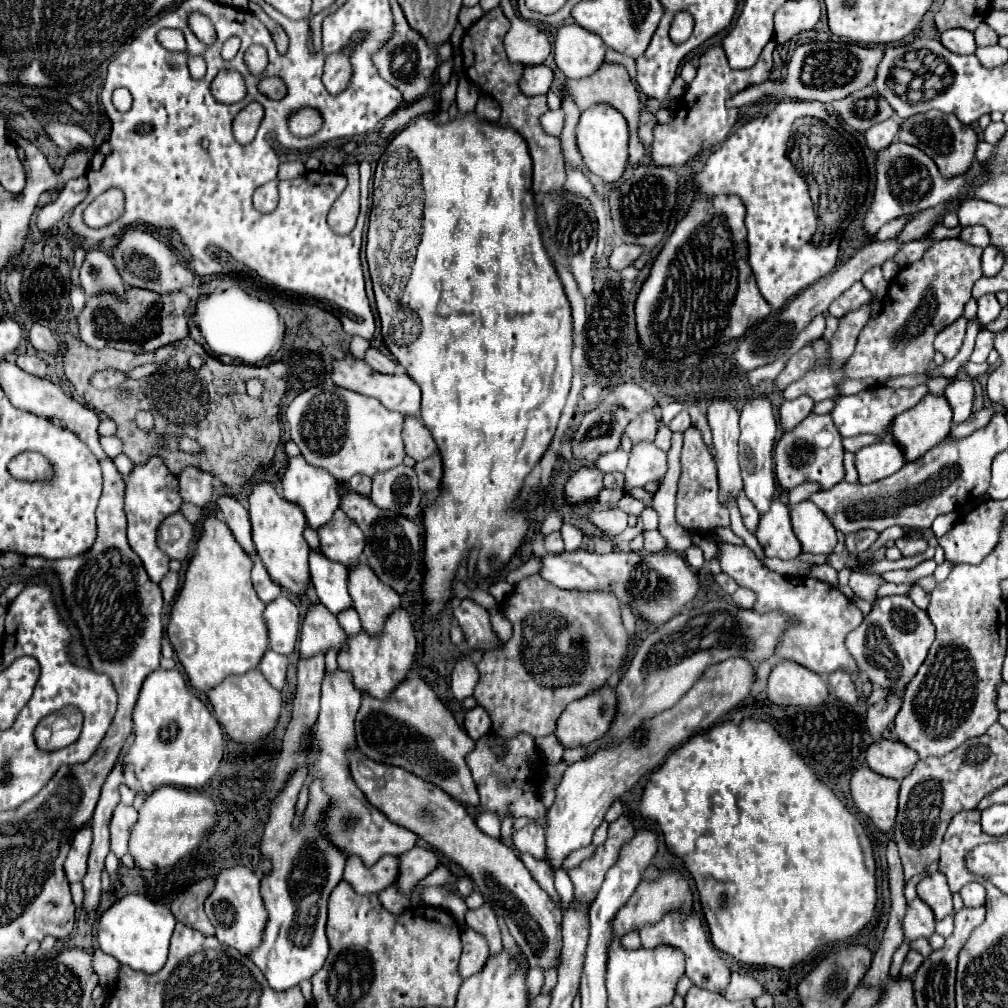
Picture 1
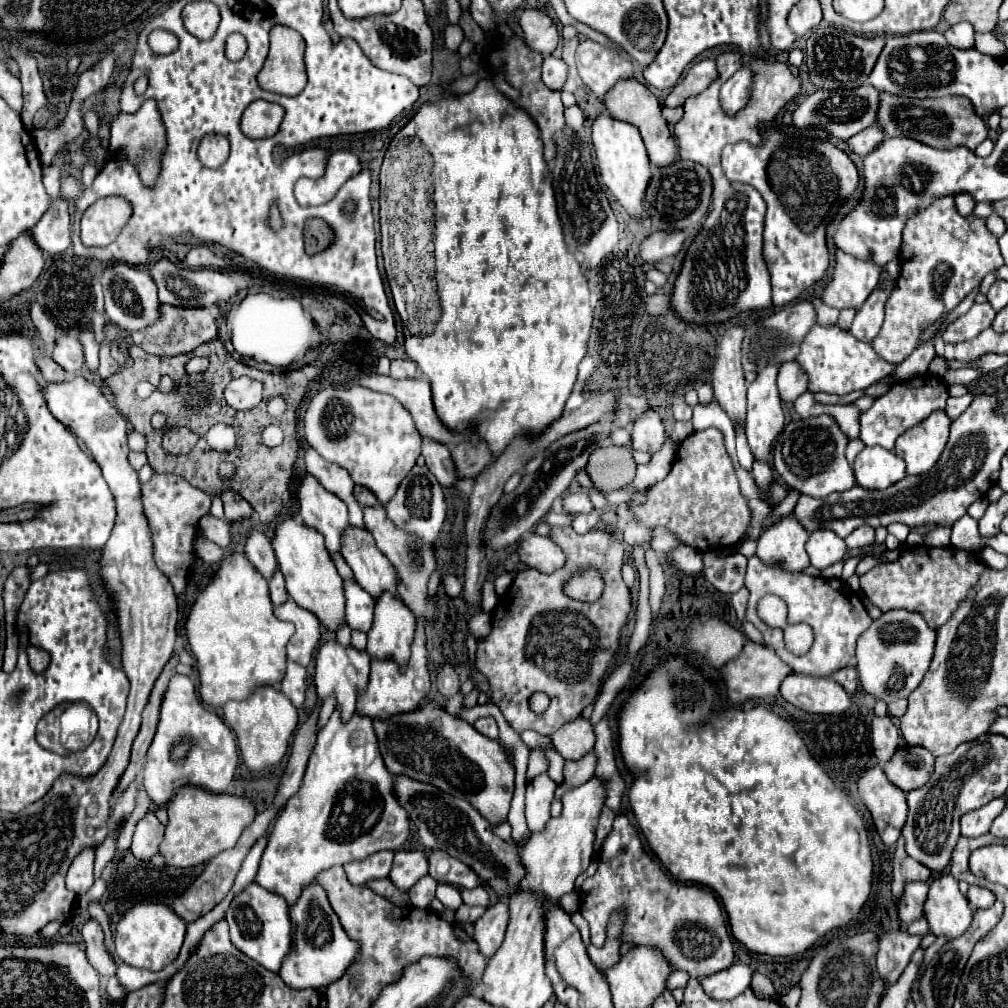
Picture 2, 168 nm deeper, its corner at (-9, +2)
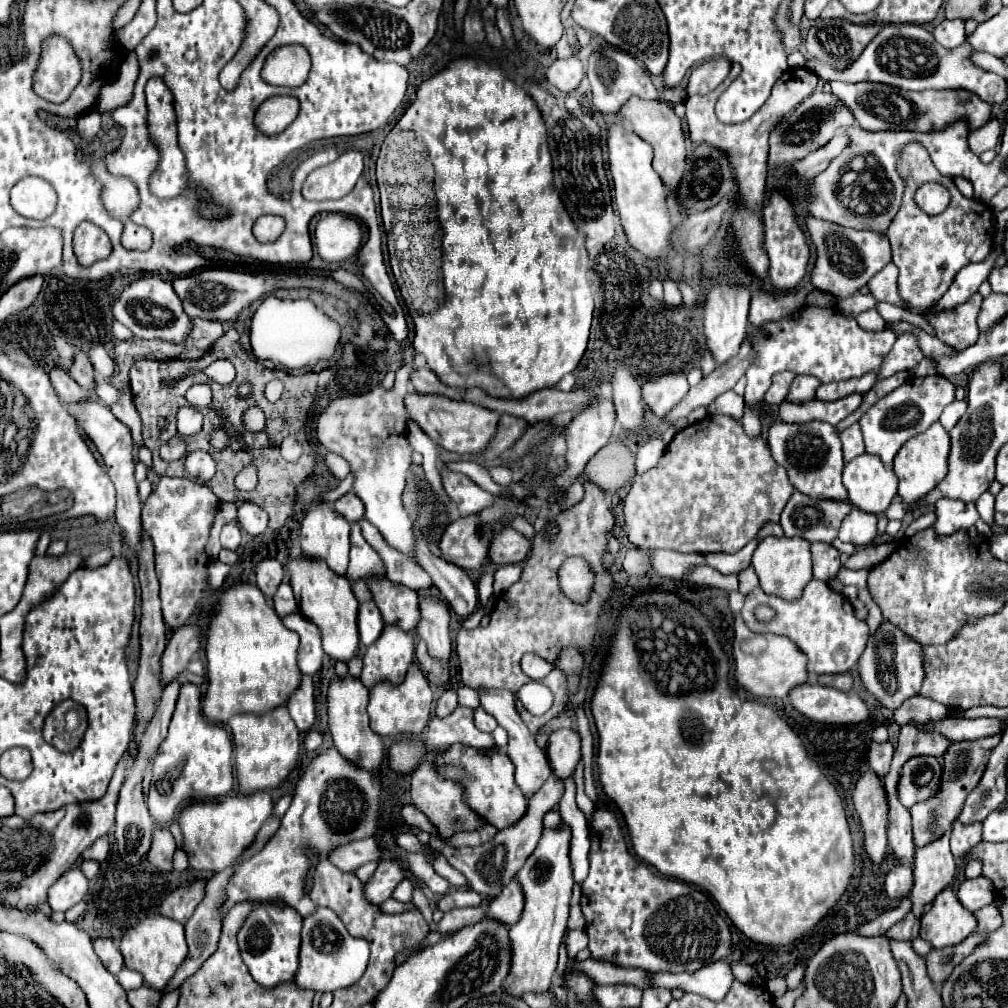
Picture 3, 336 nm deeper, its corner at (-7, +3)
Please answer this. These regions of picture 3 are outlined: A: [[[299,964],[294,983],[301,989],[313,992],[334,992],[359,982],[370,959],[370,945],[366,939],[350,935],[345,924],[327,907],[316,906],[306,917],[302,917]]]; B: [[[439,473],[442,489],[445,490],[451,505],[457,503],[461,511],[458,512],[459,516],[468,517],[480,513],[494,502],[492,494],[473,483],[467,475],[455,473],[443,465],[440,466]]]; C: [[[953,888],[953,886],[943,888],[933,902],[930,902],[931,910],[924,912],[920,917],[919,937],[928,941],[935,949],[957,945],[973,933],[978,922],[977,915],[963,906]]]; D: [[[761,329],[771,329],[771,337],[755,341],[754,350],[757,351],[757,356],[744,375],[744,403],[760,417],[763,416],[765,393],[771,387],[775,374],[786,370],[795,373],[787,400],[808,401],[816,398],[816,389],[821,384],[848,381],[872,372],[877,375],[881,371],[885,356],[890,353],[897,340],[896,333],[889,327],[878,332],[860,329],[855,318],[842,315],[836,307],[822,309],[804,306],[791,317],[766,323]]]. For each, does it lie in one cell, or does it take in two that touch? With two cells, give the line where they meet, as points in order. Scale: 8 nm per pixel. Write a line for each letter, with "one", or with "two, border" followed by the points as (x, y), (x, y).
A: one
B: one
C: one
D: two, border (796, 375), (799, 373), (808, 374), (814, 376), (822, 383)

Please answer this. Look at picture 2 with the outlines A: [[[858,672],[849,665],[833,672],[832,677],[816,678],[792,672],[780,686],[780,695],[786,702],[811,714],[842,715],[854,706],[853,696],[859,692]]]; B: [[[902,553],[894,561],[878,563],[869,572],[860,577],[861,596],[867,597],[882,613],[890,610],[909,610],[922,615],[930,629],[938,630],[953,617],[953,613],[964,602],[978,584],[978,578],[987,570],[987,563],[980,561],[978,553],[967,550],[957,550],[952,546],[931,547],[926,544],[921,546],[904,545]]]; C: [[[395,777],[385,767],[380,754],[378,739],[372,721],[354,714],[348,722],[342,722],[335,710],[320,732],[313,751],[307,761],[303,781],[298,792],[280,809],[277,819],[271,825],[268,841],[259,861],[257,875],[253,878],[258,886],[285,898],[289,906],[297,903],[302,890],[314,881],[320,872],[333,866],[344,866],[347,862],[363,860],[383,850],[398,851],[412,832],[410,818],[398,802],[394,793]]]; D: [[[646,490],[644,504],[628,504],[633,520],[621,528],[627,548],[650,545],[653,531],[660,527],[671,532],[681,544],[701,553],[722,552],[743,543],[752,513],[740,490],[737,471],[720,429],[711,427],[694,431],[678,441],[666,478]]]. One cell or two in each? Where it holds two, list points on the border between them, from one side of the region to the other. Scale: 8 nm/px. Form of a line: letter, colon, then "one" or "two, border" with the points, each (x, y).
A: two, border (831, 677), (842, 687), (852, 696)
B: one
C: one
D: one

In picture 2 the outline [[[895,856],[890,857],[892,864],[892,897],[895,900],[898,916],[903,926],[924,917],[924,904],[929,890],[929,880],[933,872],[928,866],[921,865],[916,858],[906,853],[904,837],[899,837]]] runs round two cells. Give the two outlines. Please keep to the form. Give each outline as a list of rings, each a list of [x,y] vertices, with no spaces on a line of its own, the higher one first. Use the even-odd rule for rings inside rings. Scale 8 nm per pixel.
[[[899,837],[895,848],[895,856],[890,857],[892,864],[892,897],[895,900],[900,898],[906,882],[909,881],[929,881],[933,876],[933,872],[928,866],[921,865],[916,858],[912,858],[906,853],[906,842],[904,837]]]
[[[929,881],[906,882],[900,898],[895,899],[898,916],[901,919],[901,923],[903,926],[909,925],[910,922],[916,921],[917,919],[924,917],[923,909],[929,887]]]

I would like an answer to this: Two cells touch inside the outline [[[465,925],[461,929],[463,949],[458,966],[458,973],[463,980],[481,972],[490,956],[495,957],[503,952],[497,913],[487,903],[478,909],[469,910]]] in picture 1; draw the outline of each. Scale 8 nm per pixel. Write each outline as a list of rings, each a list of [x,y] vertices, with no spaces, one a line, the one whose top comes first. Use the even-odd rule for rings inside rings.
[[[487,903],[478,909],[469,910],[465,925],[484,936],[489,946],[489,955],[495,957],[503,952],[501,932],[497,923],[497,913]]]
[[[467,926],[461,929],[461,941],[463,942],[463,949],[458,973],[463,980],[467,980],[468,977],[472,977],[484,969],[485,962],[488,962],[490,957],[489,946],[484,936]]]

